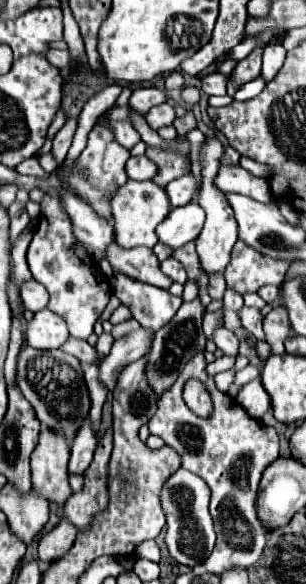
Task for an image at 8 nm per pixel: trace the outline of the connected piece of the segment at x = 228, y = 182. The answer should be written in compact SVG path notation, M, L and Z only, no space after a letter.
M221 165L221 171L217 173L217 187L223 193L237 193L251 197L259 203L273 203L273 193L269 187L269 181L253 177L249 171L243 167L225 167Z

